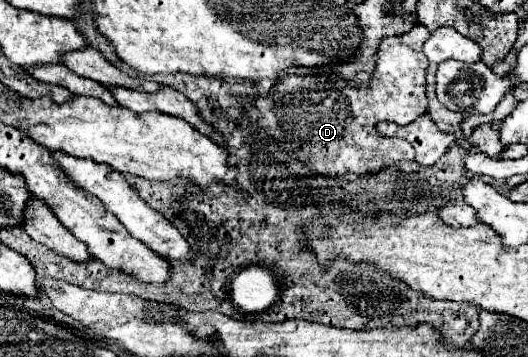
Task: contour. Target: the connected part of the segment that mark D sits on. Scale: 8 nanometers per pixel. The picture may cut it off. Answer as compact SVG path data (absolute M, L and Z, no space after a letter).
M415 25L411 31L399 37L381 39L379 63L377 63L377 69L373 71L373 81L369 85L351 87L351 85L345 85L341 77L335 77L333 73L325 73L325 71L315 75L305 75L305 77L287 75L281 79L281 83L275 85L275 93L271 93L267 99L259 97L255 101L255 109L249 113L251 121L257 121L259 127L267 127L267 133L275 141L285 141L287 149L293 151L293 157L303 163L309 163L311 171L317 175L355 179L357 175L363 175L367 171L379 171L395 161L413 159L415 151L411 143L407 143L405 139L387 139L375 131L375 125L379 121L393 121L399 125L407 125L425 113L427 57L423 55L421 45L425 43L427 35L429 35L427 27Z

